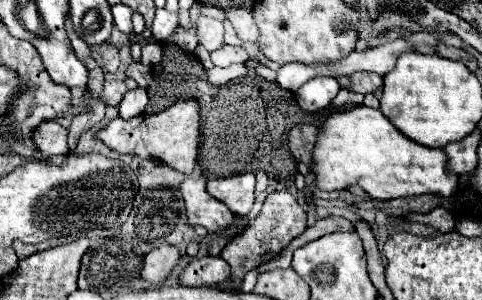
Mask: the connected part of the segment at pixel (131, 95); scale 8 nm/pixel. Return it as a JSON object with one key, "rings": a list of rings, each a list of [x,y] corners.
{"rings":[[[135,88],[135,90],[129,90],[121,104],[119,104],[119,114],[129,120],[129,118],[135,118],[139,116],[139,112],[145,110],[145,106],[149,104],[149,98],[147,98],[147,92],[143,88]]]}

